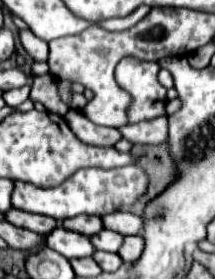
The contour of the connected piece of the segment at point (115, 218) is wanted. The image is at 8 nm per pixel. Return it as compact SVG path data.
M118 211L102 217L104 227L110 231L116 231L120 235L142 235L142 225L144 219L140 215L128 213L128 211Z

